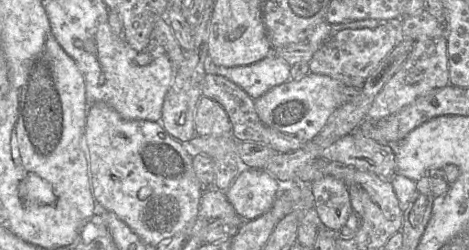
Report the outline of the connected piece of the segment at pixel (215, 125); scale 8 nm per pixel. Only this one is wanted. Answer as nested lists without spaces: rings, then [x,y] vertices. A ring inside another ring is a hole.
[[[203,96],[196,106],[194,125],[197,136],[221,136],[232,132],[231,121],[224,108]]]

